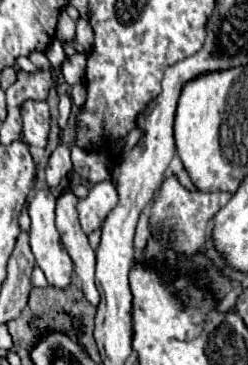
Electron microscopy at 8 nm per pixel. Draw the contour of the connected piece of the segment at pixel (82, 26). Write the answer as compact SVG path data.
M79 18L79 20L77 20L75 40L77 40L85 50L91 50L91 48L93 48L93 30L91 30L87 18Z

